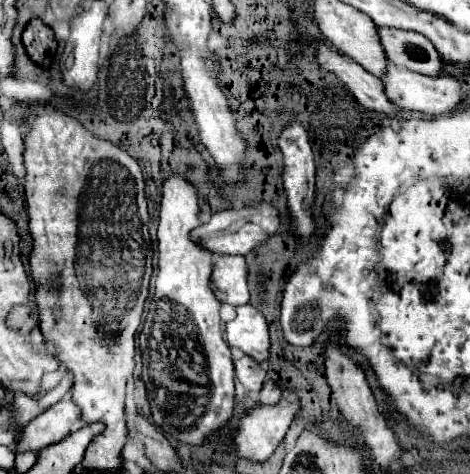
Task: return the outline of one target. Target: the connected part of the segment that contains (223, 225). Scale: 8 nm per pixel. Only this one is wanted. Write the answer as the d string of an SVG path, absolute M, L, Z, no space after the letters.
M257 203L241 209L227 209L213 213L211 221L205 225L199 225L193 233L191 239L207 247L211 253L223 253L223 255L247 255L251 249L263 245L269 237L275 235L281 227L281 213L275 205L271 203Z

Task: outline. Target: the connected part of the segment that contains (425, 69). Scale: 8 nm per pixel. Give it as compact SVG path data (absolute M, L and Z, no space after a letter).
M381 27L379 37L387 53L387 59L393 65L433 77L445 75L445 63L427 37L415 31L403 31L391 27Z

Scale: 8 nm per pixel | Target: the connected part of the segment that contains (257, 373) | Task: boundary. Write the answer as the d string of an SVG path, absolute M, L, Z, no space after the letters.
M243 355L235 361L235 377L243 383L247 391L259 391L265 381L265 369L261 363L251 359L249 355Z

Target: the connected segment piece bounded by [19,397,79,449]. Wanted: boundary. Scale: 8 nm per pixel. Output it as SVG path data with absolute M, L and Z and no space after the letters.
M63 397L27 423L19 449L41 449L57 443L65 439L73 427L79 427L79 407L75 407L71 397Z

